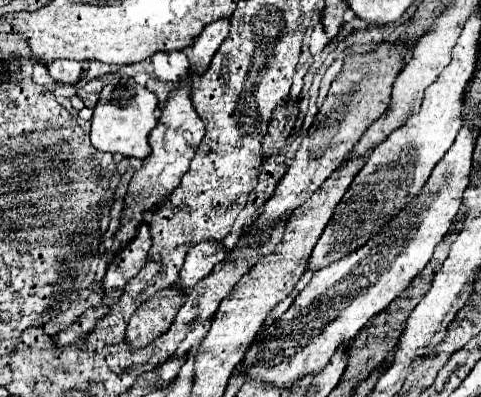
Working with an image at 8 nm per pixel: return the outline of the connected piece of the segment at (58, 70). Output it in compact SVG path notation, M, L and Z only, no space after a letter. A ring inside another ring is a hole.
M54 60L48 66L50 76L54 82L64 82L64 84L76 84L82 74L82 64L74 60Z

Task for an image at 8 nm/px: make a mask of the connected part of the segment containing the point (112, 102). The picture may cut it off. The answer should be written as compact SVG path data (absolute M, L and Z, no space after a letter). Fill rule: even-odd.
M132 78L120 80L118 84L108 84L100 92L100 100L94 108L92 116L92 130L90 140L94 148L110 154L122 154L126 158L140 158L144 160L150 154L148 134L156 126L158 100L152 92L138 86Z

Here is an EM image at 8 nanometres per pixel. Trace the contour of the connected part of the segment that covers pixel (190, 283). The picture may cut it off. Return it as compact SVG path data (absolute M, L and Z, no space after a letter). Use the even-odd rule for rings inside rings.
M204 242L204 244L192 246L180 270L180 284L176 284L176 288L184 292L194 288L200 280L204 280L214 270L216 264L222 262L222 258L226 258L226 248L216 242L212 244Z

